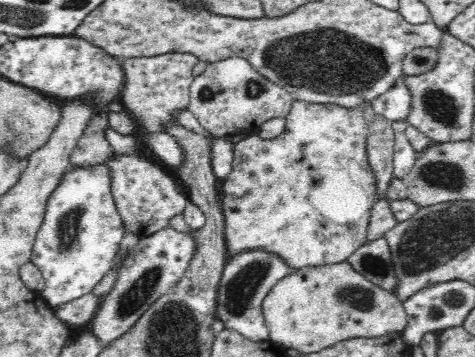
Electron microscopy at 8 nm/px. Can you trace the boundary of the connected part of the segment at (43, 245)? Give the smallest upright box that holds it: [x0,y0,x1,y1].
[31,163,125,307]

